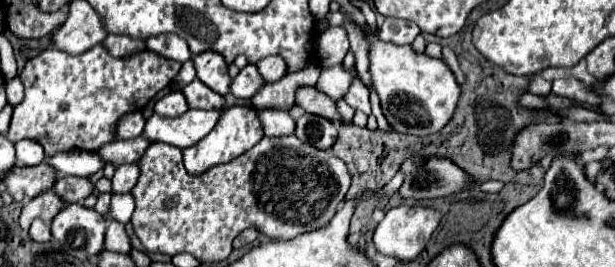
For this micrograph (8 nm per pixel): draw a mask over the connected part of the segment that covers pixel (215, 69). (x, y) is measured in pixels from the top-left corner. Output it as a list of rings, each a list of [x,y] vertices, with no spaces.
[[[203,51],[201,55],[193,55],[193,63],[197,69],[197,77],[211,87],[213,91],[227,95],[231,79],[227,75],[227,63],[215,51]]]

